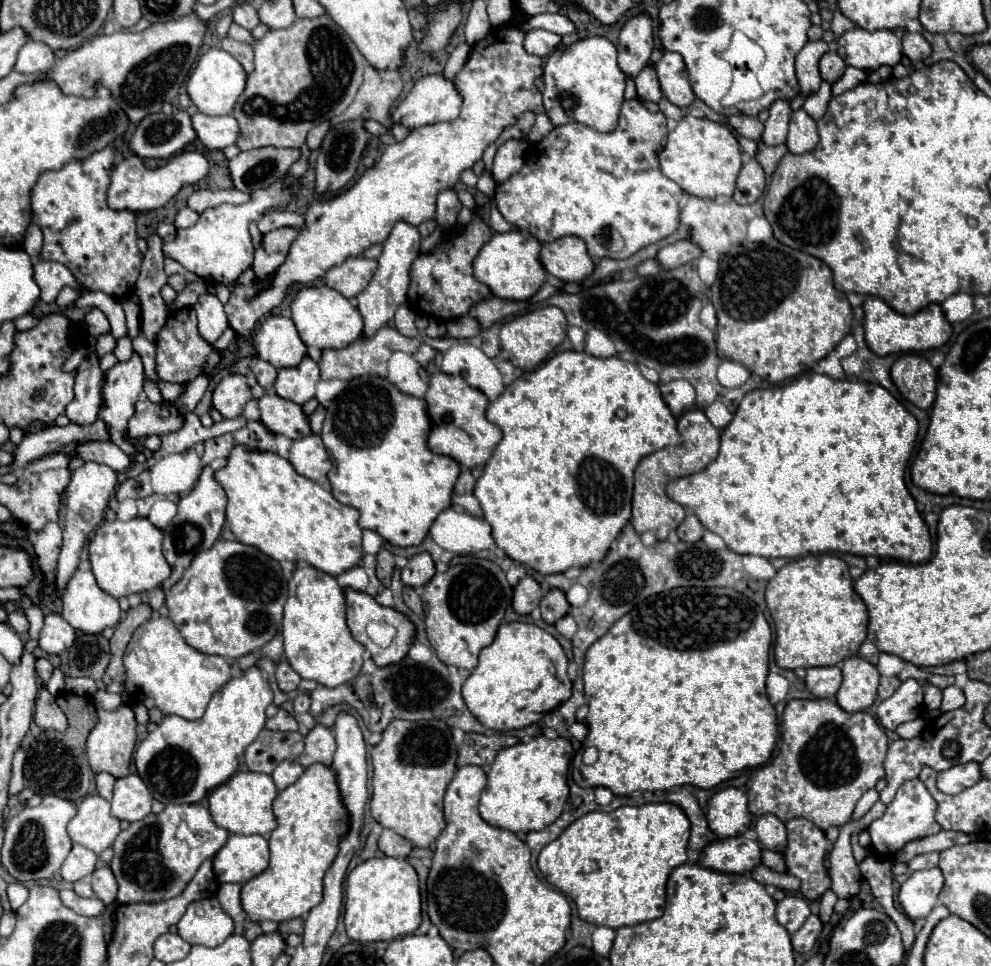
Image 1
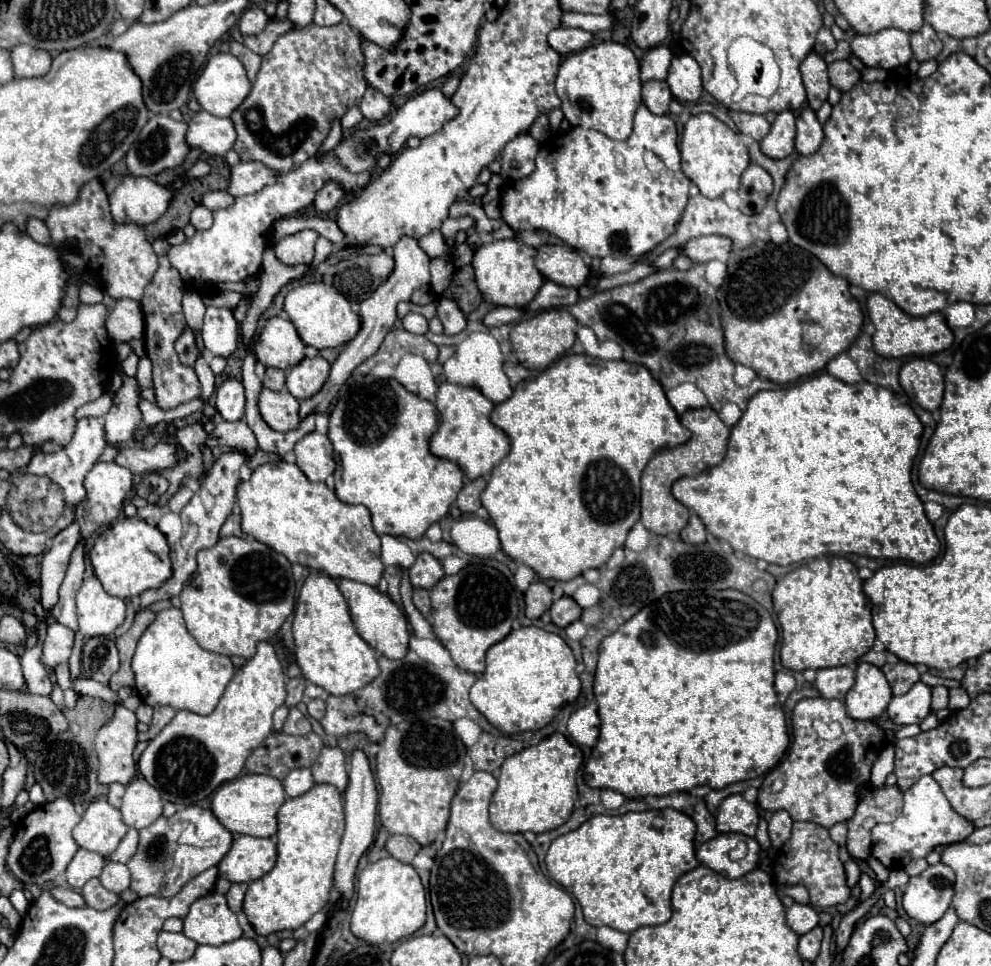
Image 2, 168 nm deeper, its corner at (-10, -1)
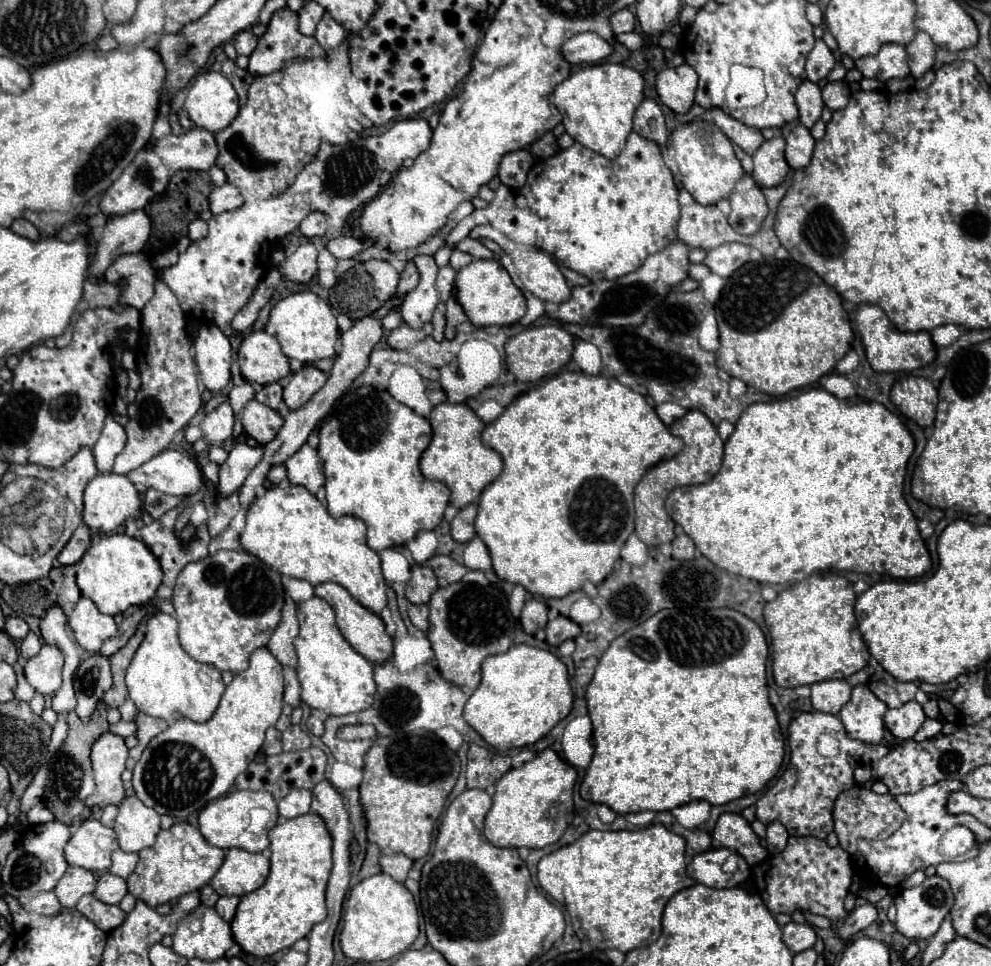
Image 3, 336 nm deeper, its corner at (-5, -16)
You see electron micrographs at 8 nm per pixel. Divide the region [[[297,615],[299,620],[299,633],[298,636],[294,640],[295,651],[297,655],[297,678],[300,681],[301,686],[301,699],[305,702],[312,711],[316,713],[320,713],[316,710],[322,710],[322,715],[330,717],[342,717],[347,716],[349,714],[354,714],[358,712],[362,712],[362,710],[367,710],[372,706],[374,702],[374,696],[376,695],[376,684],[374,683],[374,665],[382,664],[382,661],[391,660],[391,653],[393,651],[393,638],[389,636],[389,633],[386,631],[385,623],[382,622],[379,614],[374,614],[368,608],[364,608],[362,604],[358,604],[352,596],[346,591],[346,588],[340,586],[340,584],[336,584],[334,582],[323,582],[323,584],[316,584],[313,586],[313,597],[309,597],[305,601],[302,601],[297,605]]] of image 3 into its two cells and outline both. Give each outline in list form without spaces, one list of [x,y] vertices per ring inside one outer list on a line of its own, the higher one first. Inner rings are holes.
[[[323,582],[313,586],[313,596],[325,600],[335,612],[336,624],[344,639],[358,652],[364,656],[373,665],[382,664],[382,661],[391,660],[393,651],[393,638],[386,631],[385,623],[382,622],[379,614],[374,614],[368,608],[364,608],[362,604],[358,604],[352,596],[346,591],[346,588],[334,582]]]
[[[309,597],[297,605],[299,633],[294,640],[297,655],[297,678],[301,699],[312,711],[342,717],[362,712],[372,706],[376,695],[373,662],[358,654],[344,639],[336,624],[335,612],[325,600]]]

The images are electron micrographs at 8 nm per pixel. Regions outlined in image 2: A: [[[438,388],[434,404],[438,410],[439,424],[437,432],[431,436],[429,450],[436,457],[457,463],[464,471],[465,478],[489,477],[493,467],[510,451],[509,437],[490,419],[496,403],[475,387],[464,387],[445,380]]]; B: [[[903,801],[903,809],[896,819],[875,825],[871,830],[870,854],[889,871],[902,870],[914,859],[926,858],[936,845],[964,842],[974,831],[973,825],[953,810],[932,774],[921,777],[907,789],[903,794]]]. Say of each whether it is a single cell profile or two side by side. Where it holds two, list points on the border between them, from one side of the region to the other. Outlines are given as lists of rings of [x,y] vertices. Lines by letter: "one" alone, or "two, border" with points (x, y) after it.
A: one
B: one

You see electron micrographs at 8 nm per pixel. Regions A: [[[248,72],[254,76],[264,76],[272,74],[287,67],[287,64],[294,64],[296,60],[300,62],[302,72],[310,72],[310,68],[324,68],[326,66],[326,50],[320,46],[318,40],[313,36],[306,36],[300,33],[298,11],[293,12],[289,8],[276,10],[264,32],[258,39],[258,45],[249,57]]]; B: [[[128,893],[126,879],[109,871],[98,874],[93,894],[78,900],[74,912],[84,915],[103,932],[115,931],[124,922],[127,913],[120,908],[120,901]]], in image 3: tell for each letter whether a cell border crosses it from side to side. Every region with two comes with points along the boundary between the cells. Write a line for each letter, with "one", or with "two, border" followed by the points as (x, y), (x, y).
A: one
B: two, border (92, 894), (105, 903), (118, 905)

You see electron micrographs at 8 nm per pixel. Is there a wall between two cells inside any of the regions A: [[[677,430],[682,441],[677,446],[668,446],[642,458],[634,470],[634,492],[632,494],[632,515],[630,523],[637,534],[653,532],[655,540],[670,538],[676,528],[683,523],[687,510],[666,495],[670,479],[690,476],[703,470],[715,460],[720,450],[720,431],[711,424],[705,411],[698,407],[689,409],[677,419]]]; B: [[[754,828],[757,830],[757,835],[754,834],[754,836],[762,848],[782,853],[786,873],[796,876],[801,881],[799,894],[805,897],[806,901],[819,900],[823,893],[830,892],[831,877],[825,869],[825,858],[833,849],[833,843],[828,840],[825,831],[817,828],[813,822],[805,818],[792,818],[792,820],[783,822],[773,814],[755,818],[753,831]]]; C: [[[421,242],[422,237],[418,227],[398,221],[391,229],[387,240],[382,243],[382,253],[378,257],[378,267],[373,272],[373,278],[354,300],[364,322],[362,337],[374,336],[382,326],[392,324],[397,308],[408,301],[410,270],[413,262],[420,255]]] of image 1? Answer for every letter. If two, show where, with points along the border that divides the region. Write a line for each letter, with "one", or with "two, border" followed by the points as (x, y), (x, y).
A: one
B: two, border (784, 822), (786, 845), (783, 853)
C: one

